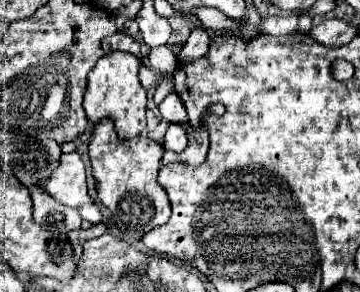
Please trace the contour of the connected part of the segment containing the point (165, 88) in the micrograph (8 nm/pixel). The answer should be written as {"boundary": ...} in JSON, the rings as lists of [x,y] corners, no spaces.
{"boundary":[[[170,72],[168,78],[166,78],[166,82],[162,82],[162,84],[156,88],[156,92],[154,92],[154,102],[160,104],[170,92],[174,92],[174,72]]]}

